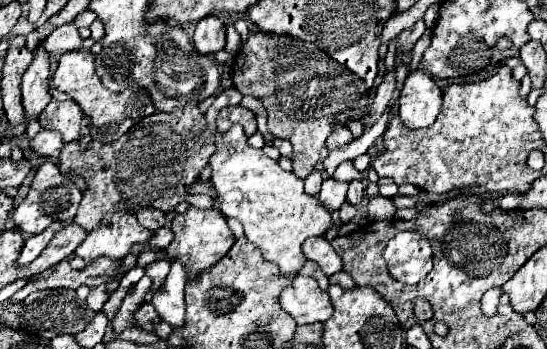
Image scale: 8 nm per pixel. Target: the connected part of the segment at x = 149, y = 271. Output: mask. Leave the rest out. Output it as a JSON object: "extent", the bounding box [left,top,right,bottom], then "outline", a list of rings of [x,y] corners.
{"extent":[146,259,170,291],"outline":[[[160,259],[160,261],[152,261],[150,265],[146,265],[146,275],[152,279],[152,289],[158,291],[160,285],[164,283],[164,277],[168,275],[170,269],[168,260]]]}

